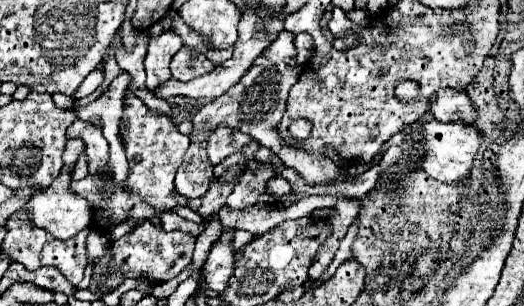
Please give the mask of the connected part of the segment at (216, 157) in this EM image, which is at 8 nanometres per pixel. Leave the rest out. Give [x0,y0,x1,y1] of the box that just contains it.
[208,128,252,166]

